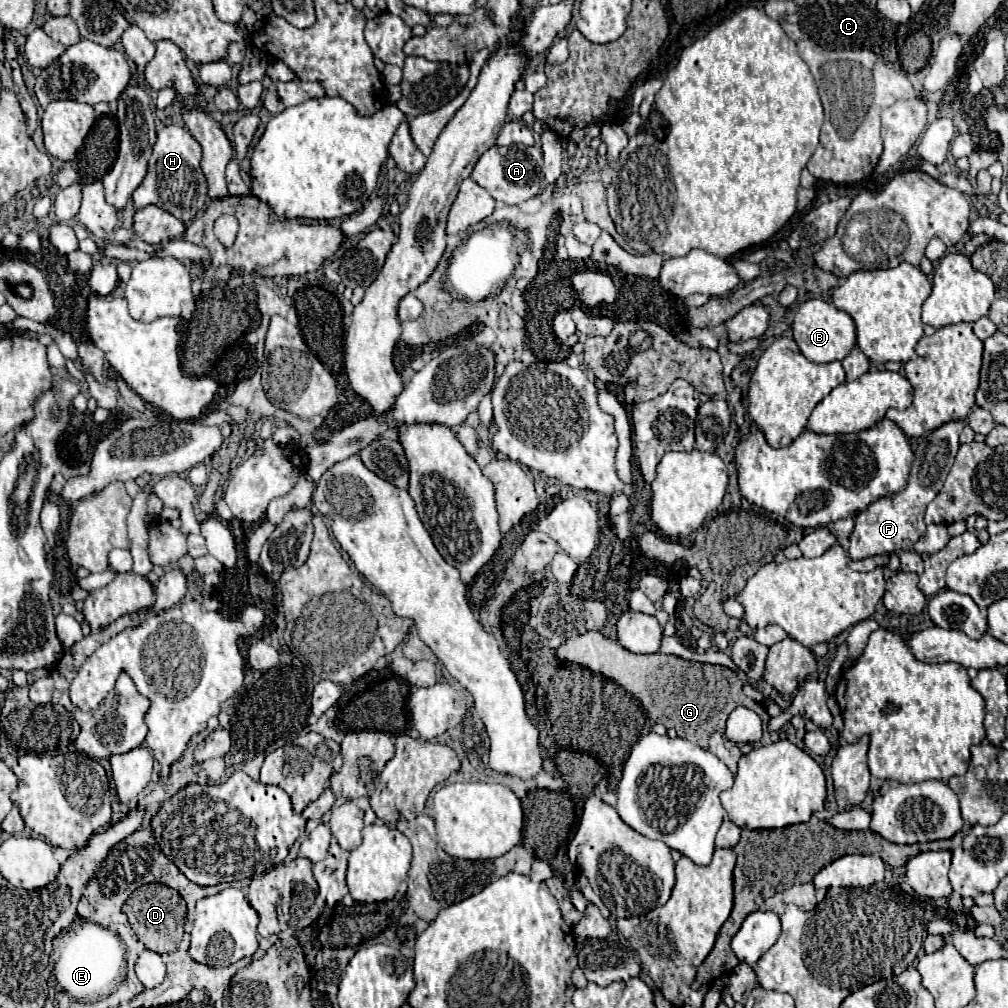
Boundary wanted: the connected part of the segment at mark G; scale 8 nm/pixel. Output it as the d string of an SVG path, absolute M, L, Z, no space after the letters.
M586 632L578 638L566 640L556 650L556 658L580 664L596 674L602 674L604 678L614 680L626 692L634 694L640 700L652 722L664 724L666 729L674 729L680 738L690 740L700 748L708 748L708 738L712 732L724 735L727 718L738 706L746 706L758 712L758 716L762 719L763 736L756 742L757 747L772 744L767 730L770 716L766 708L742 692L743 681L740 676L726 667L690 662L660 652L632 654L618 642L604 638L600 632Z

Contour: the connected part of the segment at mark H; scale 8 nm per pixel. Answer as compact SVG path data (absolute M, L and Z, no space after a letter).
M174 124L164 126L158 132L158 140L154 144L154 150L148 162L148 174L132 194L134 206L144 208L148 204L154 204L154 206L160 206L162 210L168 210L170 214L180 218L184 224L194 220L204 208L206 190L208 190L204 172L200 168L200 158L202 158L202 148L188 130Z

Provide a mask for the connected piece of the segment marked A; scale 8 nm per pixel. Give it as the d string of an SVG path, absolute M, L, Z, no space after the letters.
M524 144L492 146L488 152L480 156L472 172L472 178L482 188L486 188L494 200L500 200L510 206L522 204L524 200L536 196L540 190L540 176L542 176L542 152L534 146Z

